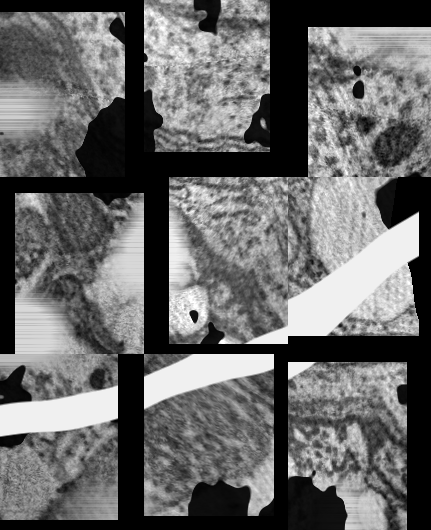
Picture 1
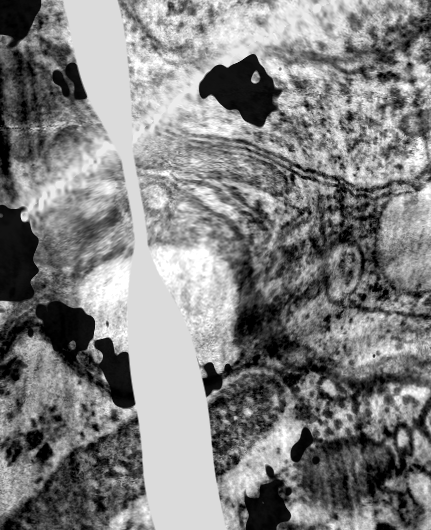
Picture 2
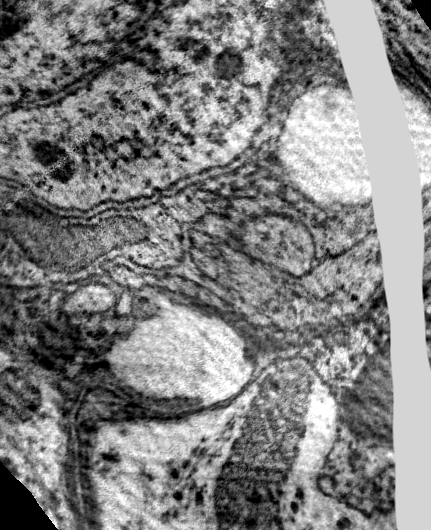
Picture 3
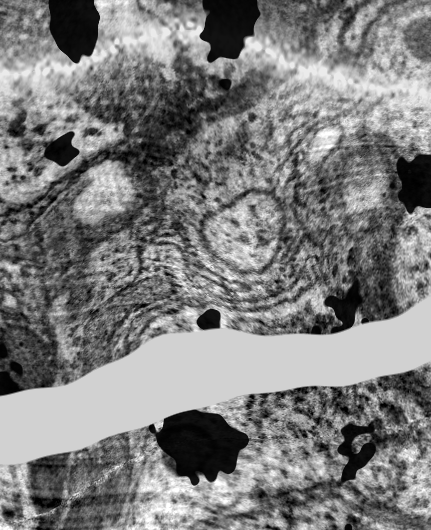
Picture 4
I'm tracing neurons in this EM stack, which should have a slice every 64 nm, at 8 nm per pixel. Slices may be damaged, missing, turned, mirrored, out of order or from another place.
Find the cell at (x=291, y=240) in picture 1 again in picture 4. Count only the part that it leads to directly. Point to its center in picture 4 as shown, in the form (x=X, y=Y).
(x=243, y=239)

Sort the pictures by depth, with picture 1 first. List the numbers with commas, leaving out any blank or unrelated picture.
1, 2, 3, 4

